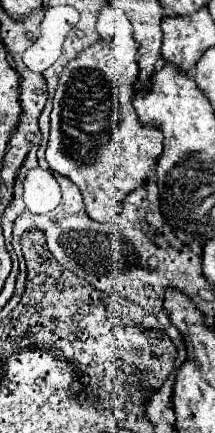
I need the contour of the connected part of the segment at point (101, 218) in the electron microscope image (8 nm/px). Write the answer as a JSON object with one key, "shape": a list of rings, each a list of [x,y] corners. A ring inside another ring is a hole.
{"shape":[[[126,36],[124,40],[114,40],[110,44],[100,40],[66,64],[54,94],[46,160],[52,172],[66,176],[80,188],[86,212],[96,222],[110,222],[118,214],[118,208],[124,204],[126,196],[150,178],[150,170],[162,154],[160,130],[142,126],[132,106],[132,96],[138,84],[136,56],[138,44],[132,36]]]}

